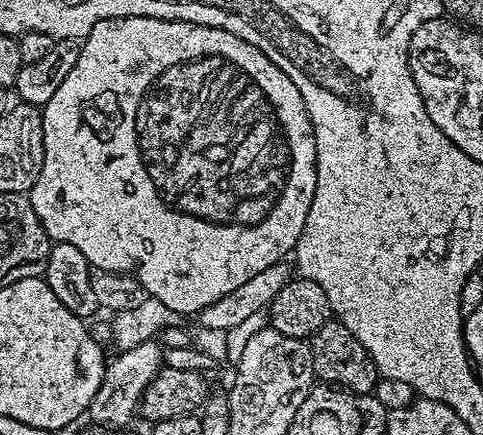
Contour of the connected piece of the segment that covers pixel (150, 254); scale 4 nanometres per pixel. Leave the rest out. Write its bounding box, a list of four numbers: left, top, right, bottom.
[33,17,317,314]

